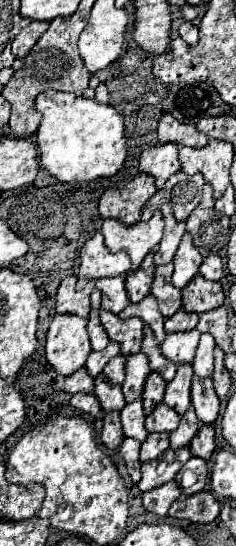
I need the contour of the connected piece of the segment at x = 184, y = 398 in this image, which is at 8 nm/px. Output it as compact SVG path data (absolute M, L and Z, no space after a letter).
M179 365L177 375L171 383L167 383L165 393L165 405L183 415L191 405L191 379L193 379L193 367L191 365Z

